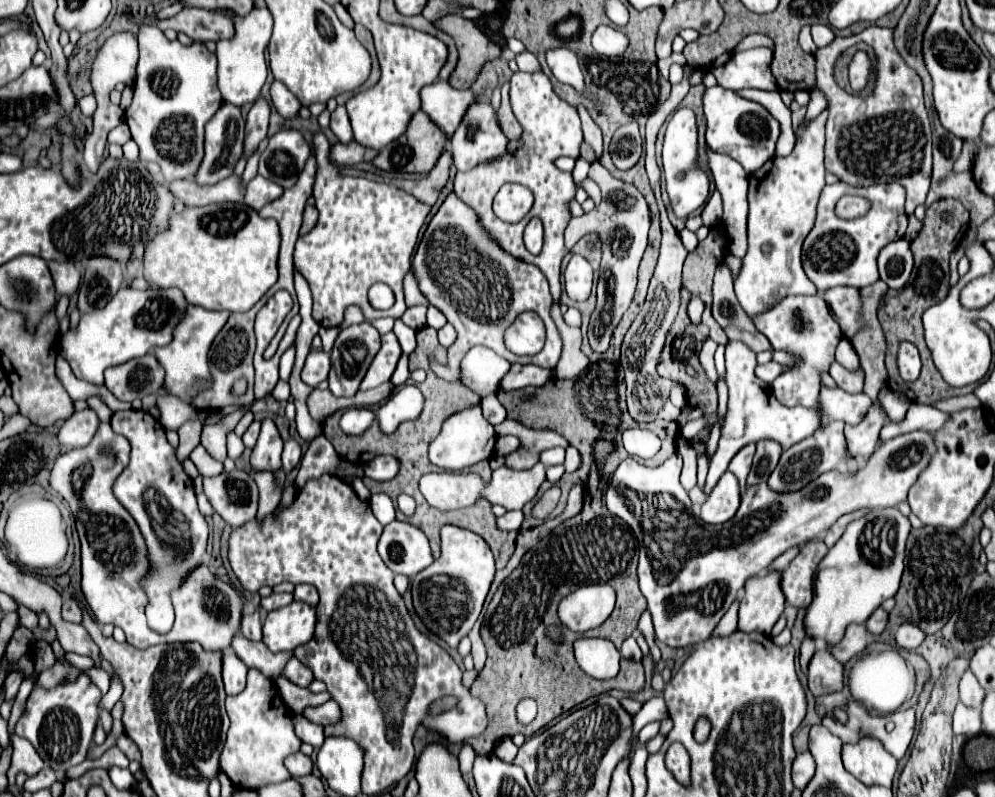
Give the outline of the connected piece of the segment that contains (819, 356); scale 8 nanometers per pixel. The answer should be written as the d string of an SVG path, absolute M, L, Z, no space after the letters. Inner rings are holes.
M821 295L787 297L771 311L757 315L753 323L769 339L773 349L787 351L795 357L795 363L771 383L771 389L779 403L815 409L821 419L821 427L827 425L829 419L823 415L823 411L819 411L819 387L823 387L821 373L829 373L829 367L835 361L835 347L843 337L841 327L835 323L835 317L831 315L827 303L821 299Z

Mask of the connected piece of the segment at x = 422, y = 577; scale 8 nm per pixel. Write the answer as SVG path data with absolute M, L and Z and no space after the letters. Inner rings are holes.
M445 525L441 529L441 557L435 559L433 565L411 577L415 611L429 631L447 641L449 647L457 647L479 619L493 577L495 557L485 539L469 529ZM435 575L447 575L451 579L431 579Z

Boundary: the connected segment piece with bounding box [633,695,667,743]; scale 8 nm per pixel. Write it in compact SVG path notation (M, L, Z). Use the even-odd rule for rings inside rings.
M661 695L649 699L647 703L643 703L641 711L633 717L633 737L637 743L637 731L647 725L649 721L661 721L667 717L667 707L665 707L665 699Z

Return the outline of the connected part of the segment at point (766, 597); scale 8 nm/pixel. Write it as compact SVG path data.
M767 571L765 575L751 577L745 583L745 595L739 605L739 631L771 633L773 623L785 609L779 575L781 571Z

